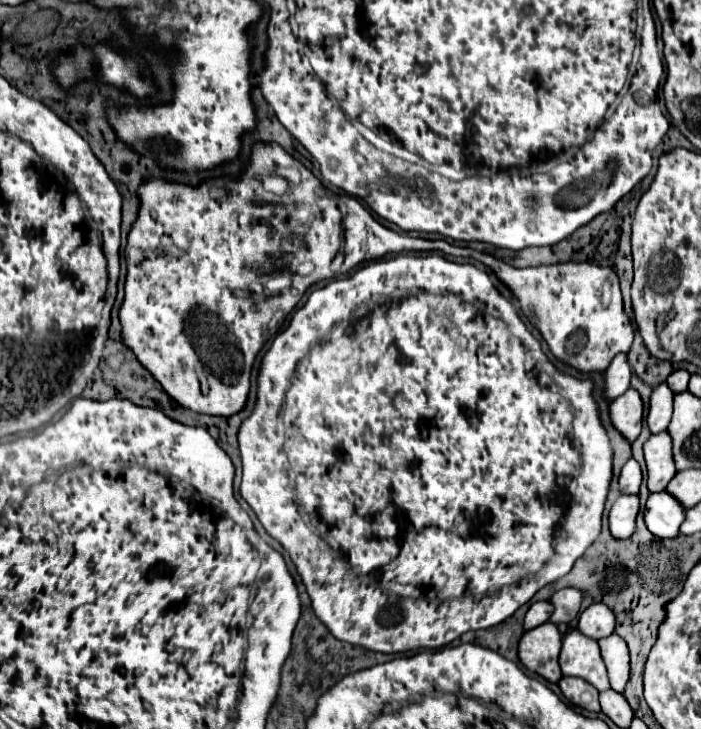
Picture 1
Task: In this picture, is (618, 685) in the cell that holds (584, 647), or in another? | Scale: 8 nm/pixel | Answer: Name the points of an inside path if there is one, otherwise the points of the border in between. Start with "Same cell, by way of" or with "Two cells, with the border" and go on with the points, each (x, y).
Two cells, with the border (598, 642), (601, 657), (603, 658), (605, 667), (607, 668), (610, 688)

